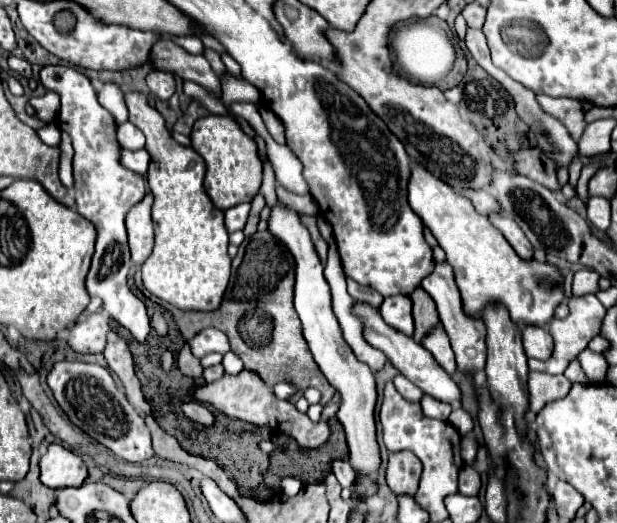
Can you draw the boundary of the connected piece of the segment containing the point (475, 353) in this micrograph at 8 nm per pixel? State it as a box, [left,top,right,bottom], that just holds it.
[421,262,485,372]

